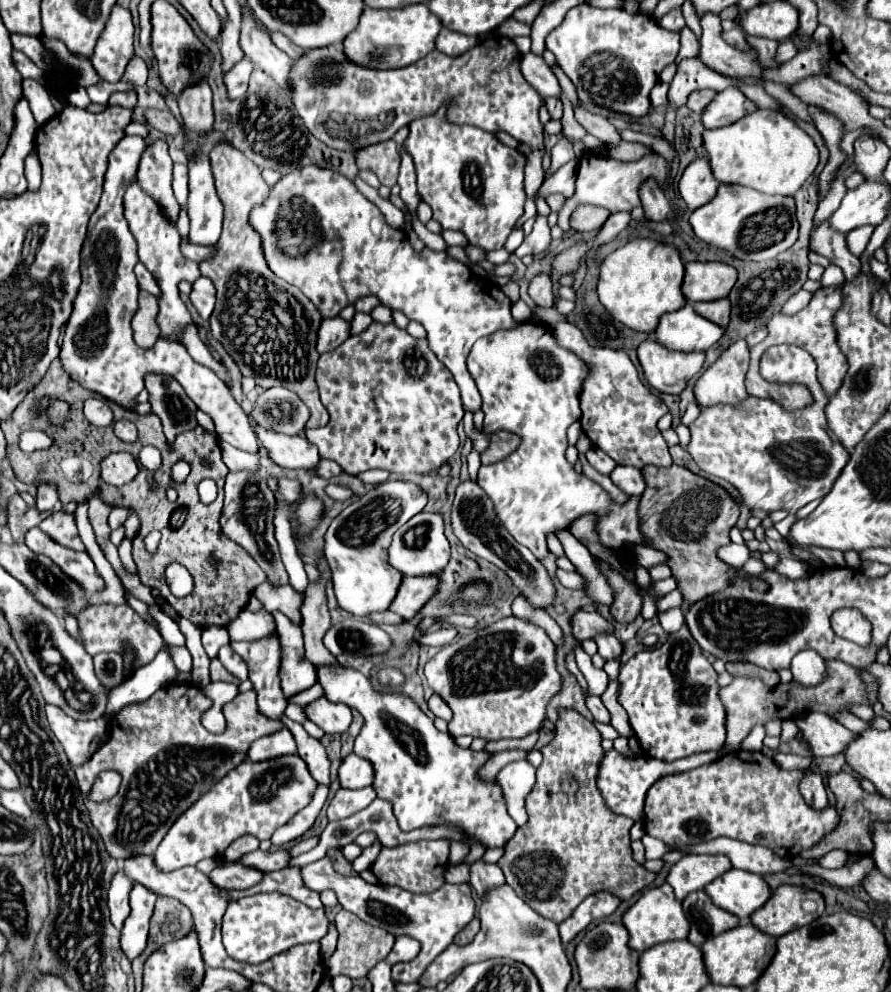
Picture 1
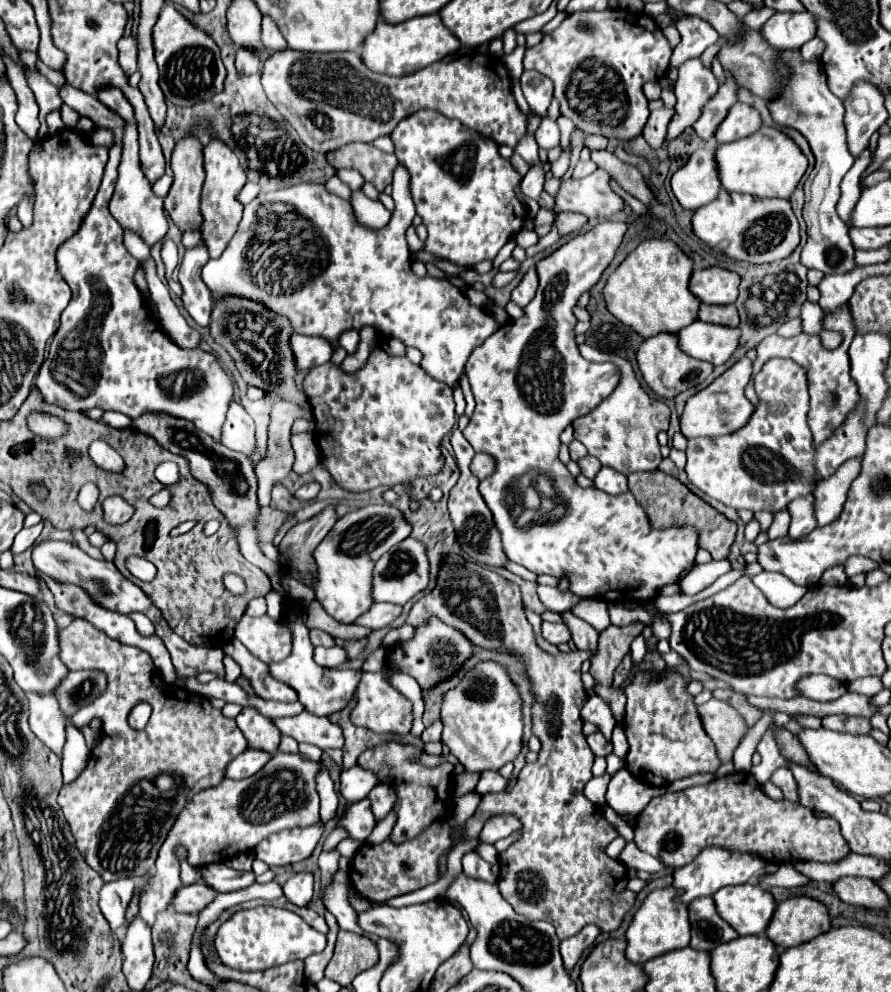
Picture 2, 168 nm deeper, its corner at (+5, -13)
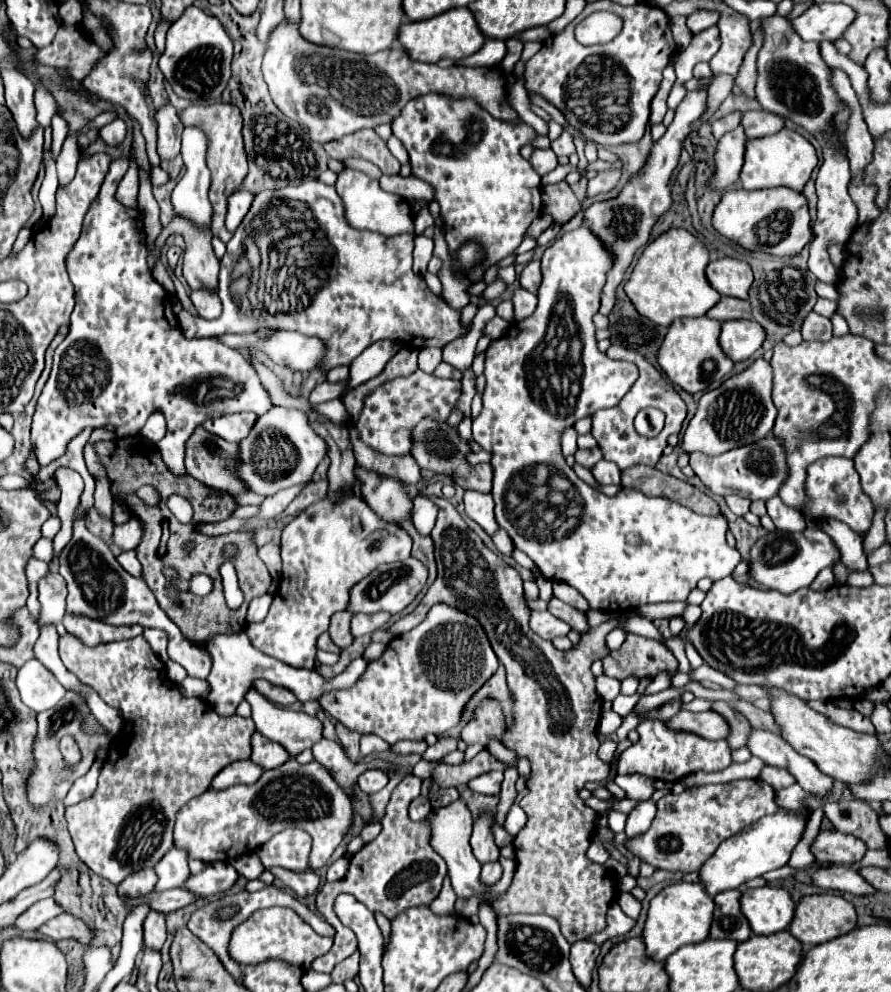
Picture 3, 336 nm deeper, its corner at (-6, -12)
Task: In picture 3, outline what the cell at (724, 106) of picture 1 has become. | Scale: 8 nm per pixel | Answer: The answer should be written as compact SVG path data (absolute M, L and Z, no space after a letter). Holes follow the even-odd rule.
M745 111L741 119L743 131L747 139L763 137L763 135L773 135L783 129L783 117L773 115L769 111Z

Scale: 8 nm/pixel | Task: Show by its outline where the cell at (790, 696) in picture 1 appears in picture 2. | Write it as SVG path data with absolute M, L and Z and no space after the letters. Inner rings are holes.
M716 698L698 706L698 714L702 720L704 732L710 736L710 740L714 742L720 754L720 760L730 762L734 748L738 746L740 738L748 730L744 726L744 720L736 710L732 710L732 706L728 706L728 702L720 702Z

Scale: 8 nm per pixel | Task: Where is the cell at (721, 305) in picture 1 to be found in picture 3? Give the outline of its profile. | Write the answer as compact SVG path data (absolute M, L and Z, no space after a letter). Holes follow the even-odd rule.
M721 297L721 301L707 311L707 317L717 321L751 319L751 307L749 307L749 301L735 299L735 297Z

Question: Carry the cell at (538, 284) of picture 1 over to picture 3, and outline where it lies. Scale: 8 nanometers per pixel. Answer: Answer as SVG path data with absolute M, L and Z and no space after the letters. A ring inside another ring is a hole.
M533 259L525 269L523 273L519 275L519 281L521 281L521 287L531 291L533 295L539 291L539 285L541 285L541 267L539 267L539 261Z

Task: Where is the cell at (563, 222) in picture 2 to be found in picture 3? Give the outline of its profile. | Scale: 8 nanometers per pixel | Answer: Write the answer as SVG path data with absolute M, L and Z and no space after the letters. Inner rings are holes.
M567 181L545 185L541 191L543 191L543 213L549 213L557 223L567 223L579 213L581 203L573 195Z

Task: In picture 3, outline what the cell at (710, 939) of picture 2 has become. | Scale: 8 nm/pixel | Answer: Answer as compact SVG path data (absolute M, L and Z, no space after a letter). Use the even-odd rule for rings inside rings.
M723 891L715 895L715 913L711 923L711 939L733 939L733 941L747 941L751 935L749 923L739 909L741 891Z

